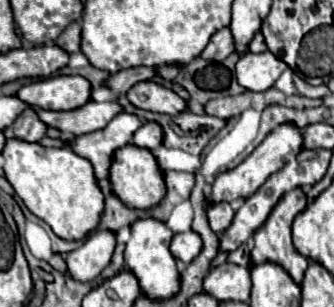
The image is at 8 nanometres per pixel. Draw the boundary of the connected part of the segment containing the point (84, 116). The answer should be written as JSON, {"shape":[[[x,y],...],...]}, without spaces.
{"shape":[[[88,101],[84,107],[74,111],[44,111],[44,109],[34,111],[46,127],[54,127],[70,135],[86,135],[104,129],[114,115],[122,113],[122,107],[118,103]]]}

